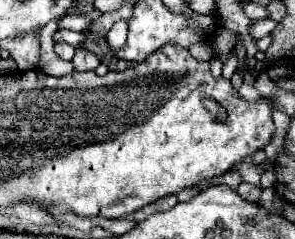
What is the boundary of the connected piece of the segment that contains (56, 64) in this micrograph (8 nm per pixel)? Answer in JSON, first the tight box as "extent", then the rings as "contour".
{"extent":[39,19,73,77],"contour":[[[58,19],[49,21],[39,37],[41,37],[41,61],[39,61],[39,69],[47,75],[55,75],[55,77],[61,77],[61,75],[67,75],[67,73],[73,73],[73,63],[67,63],[63,59],[59,59],[55,53],[53,53],[53,33],[58,30]]]}

